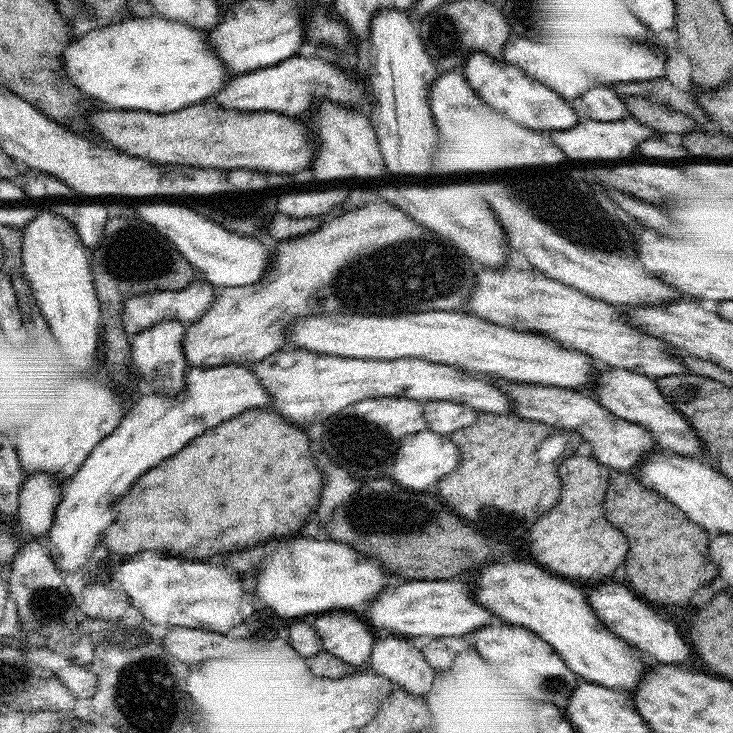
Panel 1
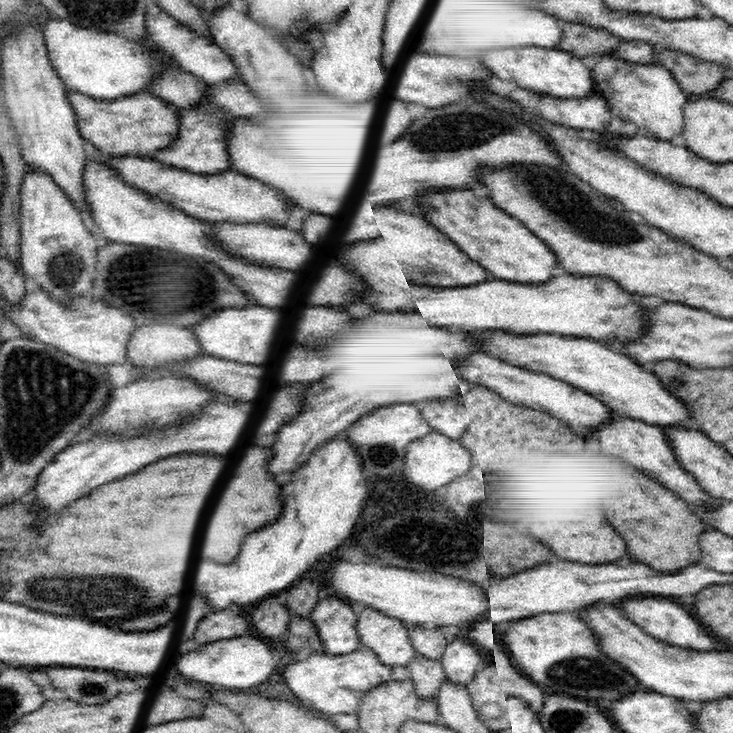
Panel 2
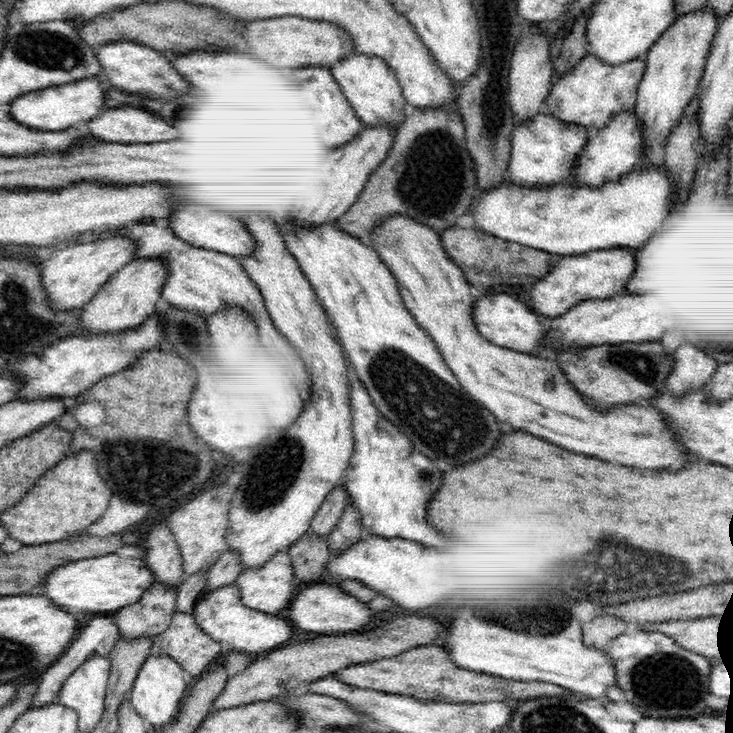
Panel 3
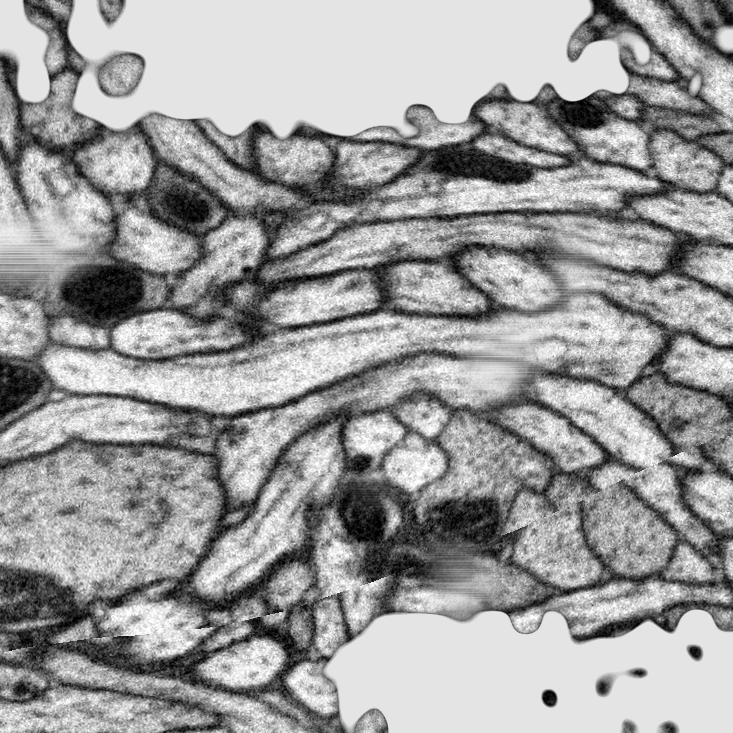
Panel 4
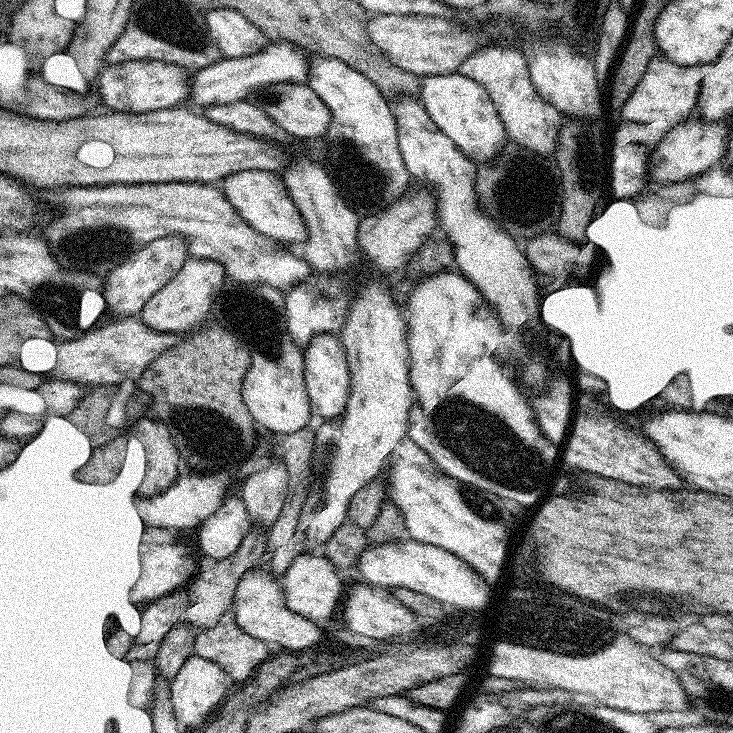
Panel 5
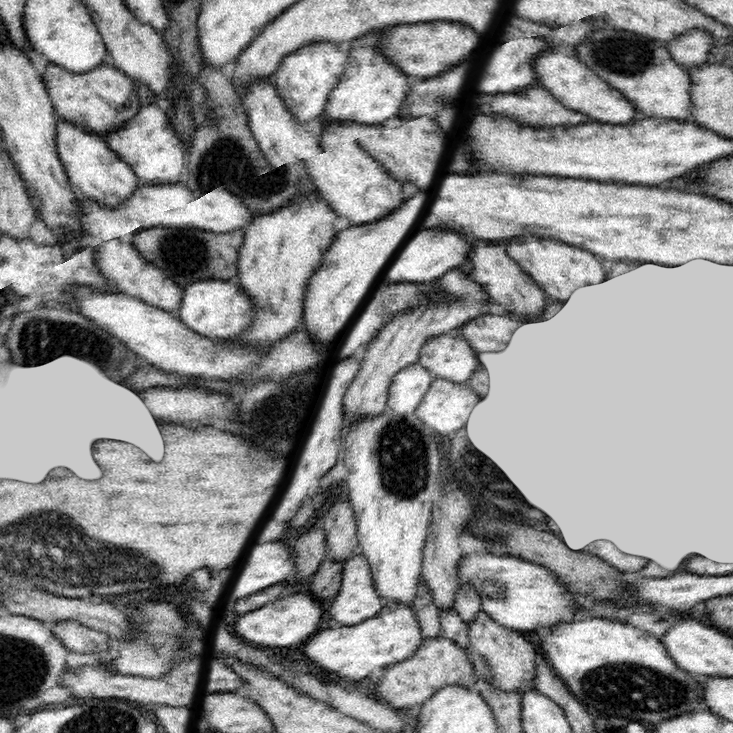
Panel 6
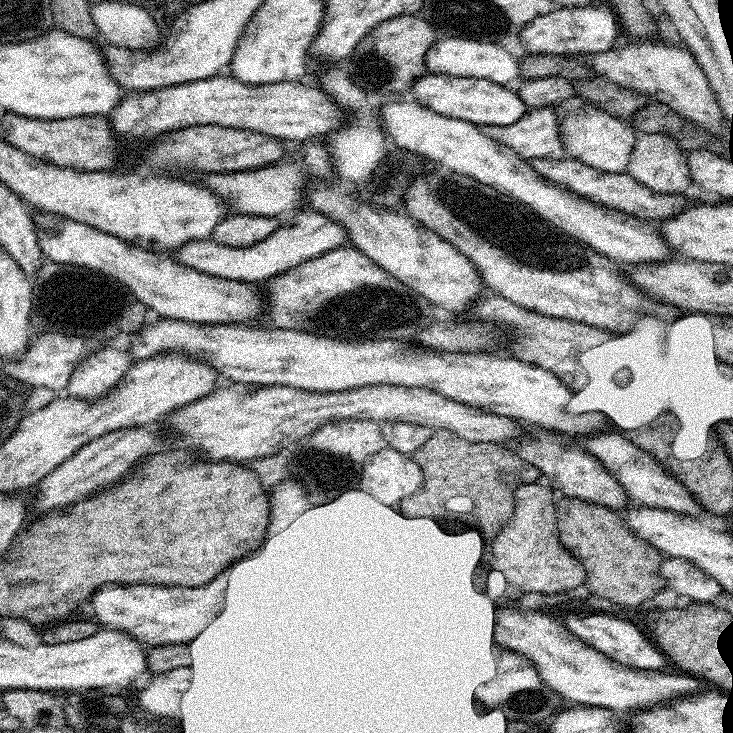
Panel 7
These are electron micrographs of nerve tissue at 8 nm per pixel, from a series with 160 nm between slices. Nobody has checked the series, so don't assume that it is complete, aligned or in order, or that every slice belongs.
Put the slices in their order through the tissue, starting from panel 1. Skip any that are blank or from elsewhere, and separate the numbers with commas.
1, 7, 2, 4, 6, 3, 5

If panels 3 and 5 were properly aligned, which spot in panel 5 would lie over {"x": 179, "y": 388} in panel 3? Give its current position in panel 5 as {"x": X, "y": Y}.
{"x": 243, "y": 378}

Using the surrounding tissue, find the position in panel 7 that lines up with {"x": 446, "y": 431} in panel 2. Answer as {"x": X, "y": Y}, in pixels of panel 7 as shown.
{"x": 404, "y": 438}

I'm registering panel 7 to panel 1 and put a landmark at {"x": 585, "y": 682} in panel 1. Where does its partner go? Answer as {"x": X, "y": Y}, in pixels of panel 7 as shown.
{"x": 544, "y": 697}

